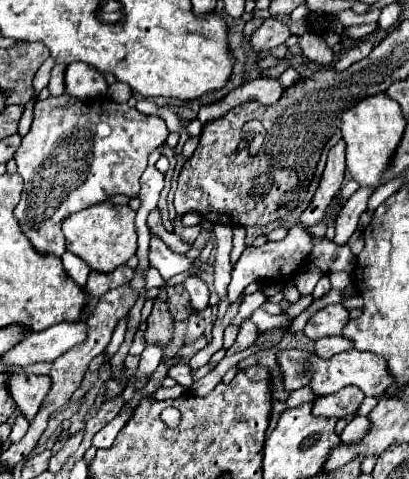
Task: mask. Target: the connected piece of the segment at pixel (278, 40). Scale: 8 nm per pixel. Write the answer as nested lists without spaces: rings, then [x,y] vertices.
[[[267,18],[263,22],[263,26],[255,32],[255,36],[251,36],[251,46],[255,50],[267,50],[267,48],[273,48],[273,46],[279,46],[283,44],[287,38],[291,36],[289,28],[273,18]]]

